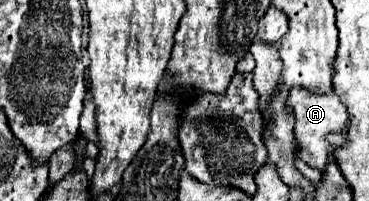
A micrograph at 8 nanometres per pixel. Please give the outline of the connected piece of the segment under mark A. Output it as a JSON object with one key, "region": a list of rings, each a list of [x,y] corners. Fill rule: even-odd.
{"region":[[[290,88],[288,94],[288,108],[294,114],[294,138],[298,142],[298,158],[304,160],[308,166],[318,168],[320,172],[324,172],[326,162],[330,160],[332,154],[332,146],[324,140],[326,134],[330,132],[342,132],[348,124],[348,112],[346,106],[340,102],[336,92],[330,94],[310,94],[310,90],[298,90],[298,88]]]}

